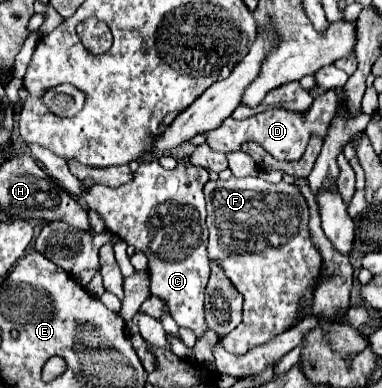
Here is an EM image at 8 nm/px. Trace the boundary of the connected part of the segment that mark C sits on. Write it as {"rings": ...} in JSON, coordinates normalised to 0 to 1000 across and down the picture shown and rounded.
{"rings":[[[73,371],[73,387],[120,433],[126,454],[168,479],[183,505],[251,541],[293,603],[387,660],[398,758],[424,763],[440,778],[445,809],[466,845],[492,845],[513,861],[513,871],[529,871],[545,845],[534,825],[534,742],[550,711],[550,670],[539,660],[539,526],[529,495],[545,469],[545,443],[497,418],[476,418],[455,438],[435,438],[414,423],[414,412],[398,412],[366,423],[335,474],[309,485],[257,474],[215,500],[209,469],[178,438],[168,407],[126,392],[126,381],[99,381],[99,371]]]}

